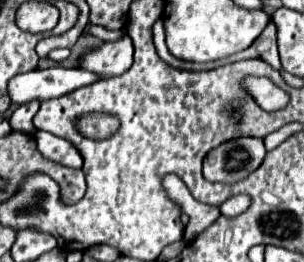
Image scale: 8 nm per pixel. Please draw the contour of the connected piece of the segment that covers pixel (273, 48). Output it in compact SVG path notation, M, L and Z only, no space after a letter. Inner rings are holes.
M269 22L263 30L263 34L243 52L237 52L225 60L217 60L217 62L209 62L209 70L223 66L223 64L233 64L237 60L249 60L249 58L261 58L267 64L271 64L275 70L281 70L281 62L279 62L279 54L277 54L277 28L273 22Z

